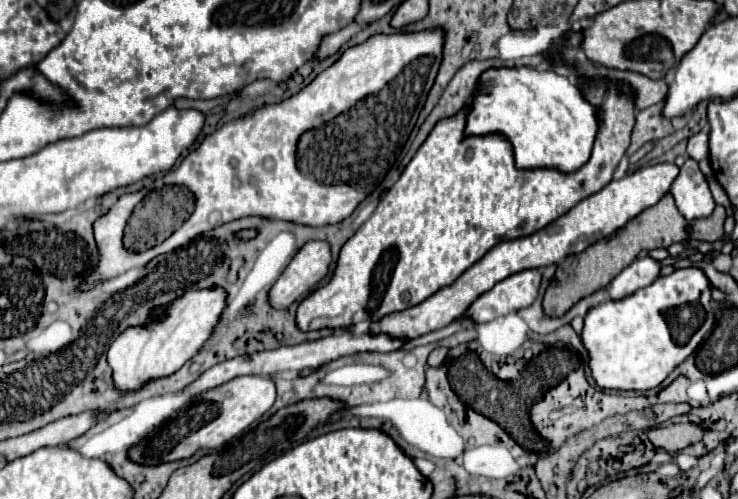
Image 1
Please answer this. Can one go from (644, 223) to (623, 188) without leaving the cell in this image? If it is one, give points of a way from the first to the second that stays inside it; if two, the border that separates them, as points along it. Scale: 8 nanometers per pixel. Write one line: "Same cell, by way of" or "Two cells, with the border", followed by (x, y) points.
Two cells, with the border (607, 238), (622, 229), (628, 221), (635, 219), (636, 215), (642, 213), (644, 209), (656, 205), (666, 193), (670, 192)

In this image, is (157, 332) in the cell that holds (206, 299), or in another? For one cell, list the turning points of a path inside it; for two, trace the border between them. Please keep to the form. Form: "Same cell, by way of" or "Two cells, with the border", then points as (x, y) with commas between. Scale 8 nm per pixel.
Same cell, by way of (182, 319)

